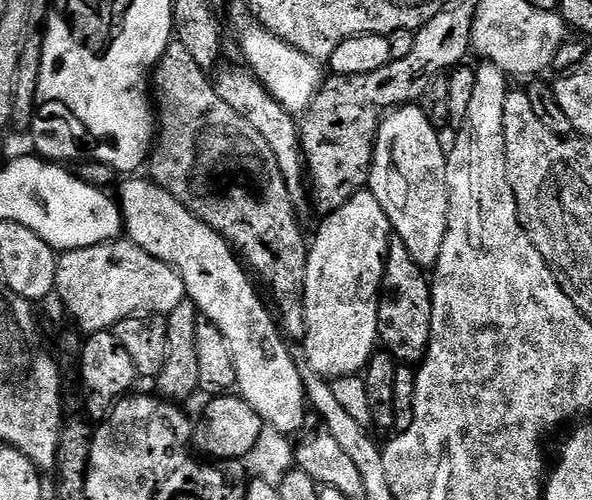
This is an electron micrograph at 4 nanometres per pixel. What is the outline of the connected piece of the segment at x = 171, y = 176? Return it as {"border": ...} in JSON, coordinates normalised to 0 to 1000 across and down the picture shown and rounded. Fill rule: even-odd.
{"border":[[[291,78],[279,94],[279,110],[272,110],[272,118],[262,130],[258,140],[258,210],[265,220],[265,272],[258,284],[258,296],[252,308],[252,346],[253,360],[269,370],[279,382],[285,382],[285,390],[292,390],[292,398],[299,398],[311,410],[314,418],[348,450],[358,450],[367,464],[375,466],[392,492],[400,500],[402,512],[427,540],[429,552],[444,560],[443,576],[458,584],[458,594],[465,600],[465,610],[471,616],[468,622],[468,642],[475,652],[476,664],[483,668],[493,684],[510,684],[512,672],[519,668],[519,640],[515,638],[515,542],[519,540],[519,500],[522,496],[520,476],[512,476],[512,458],[505,452],[505,434],[502,428],[502,412],[492,404],[492,392],[485,380],[481,358],[475,350],[475,334],[468,334],[468,318],[461,310],[461,302],[454,302],[454,286],[448,286],[446,274],[431,260],[416,238],[407,238],[407,230],[400,230],[400,222],[394,222],[394,214],[387,214],[387,206],[380,206],[380,198],[373,198],[373,190],[367,190],[358,156],[353,146],[341,140],[326,118],[324,106],[311,92],[309,86],[297,78]]]}

